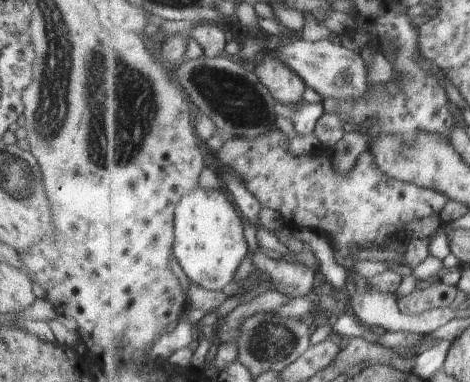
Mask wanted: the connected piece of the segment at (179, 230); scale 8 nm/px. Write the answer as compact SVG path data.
M220 188L190 191L175 209L173 255L190 281L212 291L224 289L236 275L250 247L244 235L244 219L228 195Z

